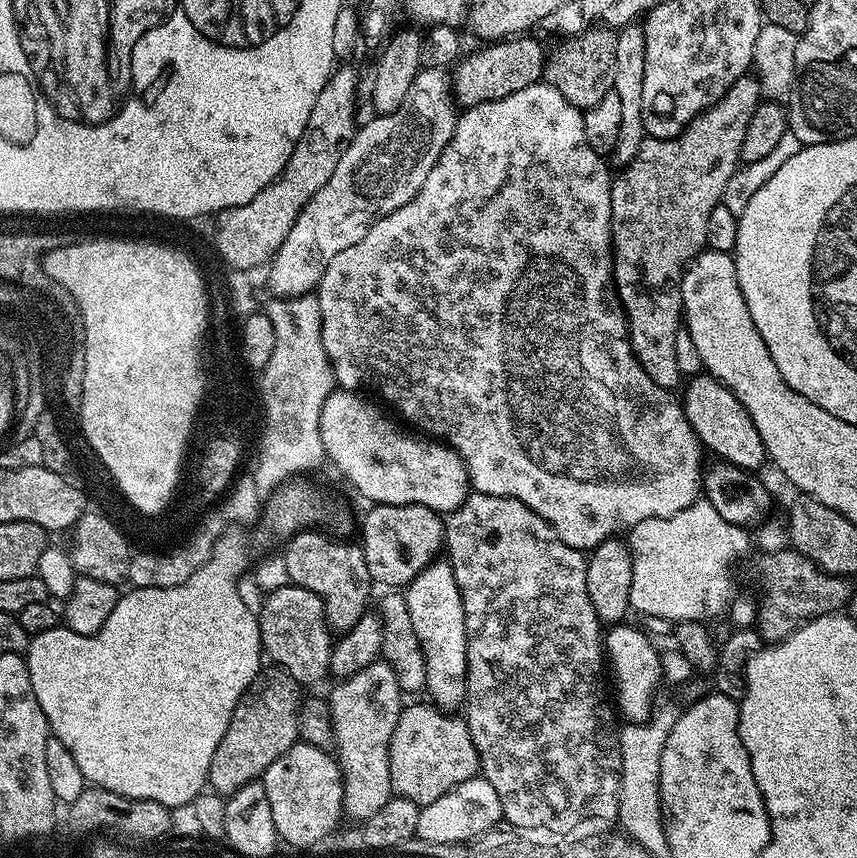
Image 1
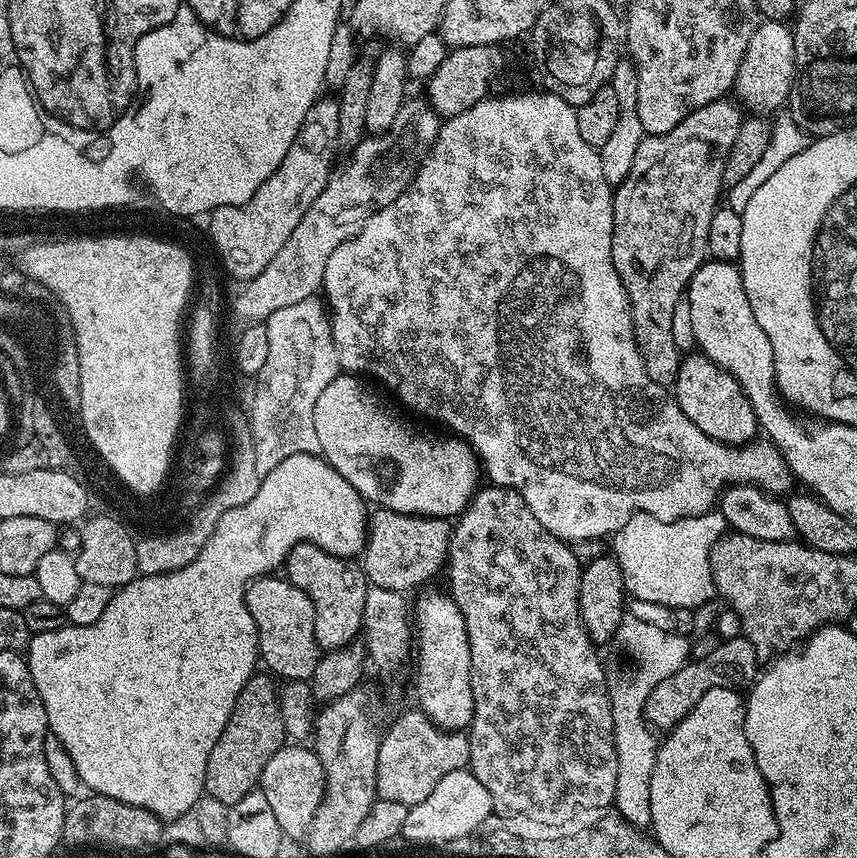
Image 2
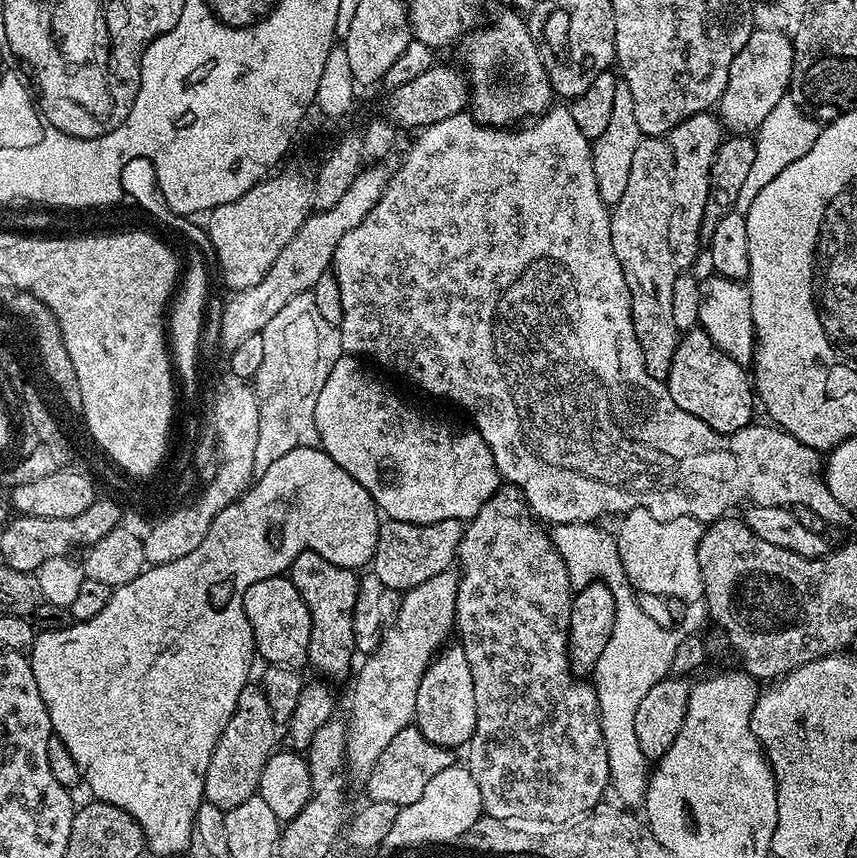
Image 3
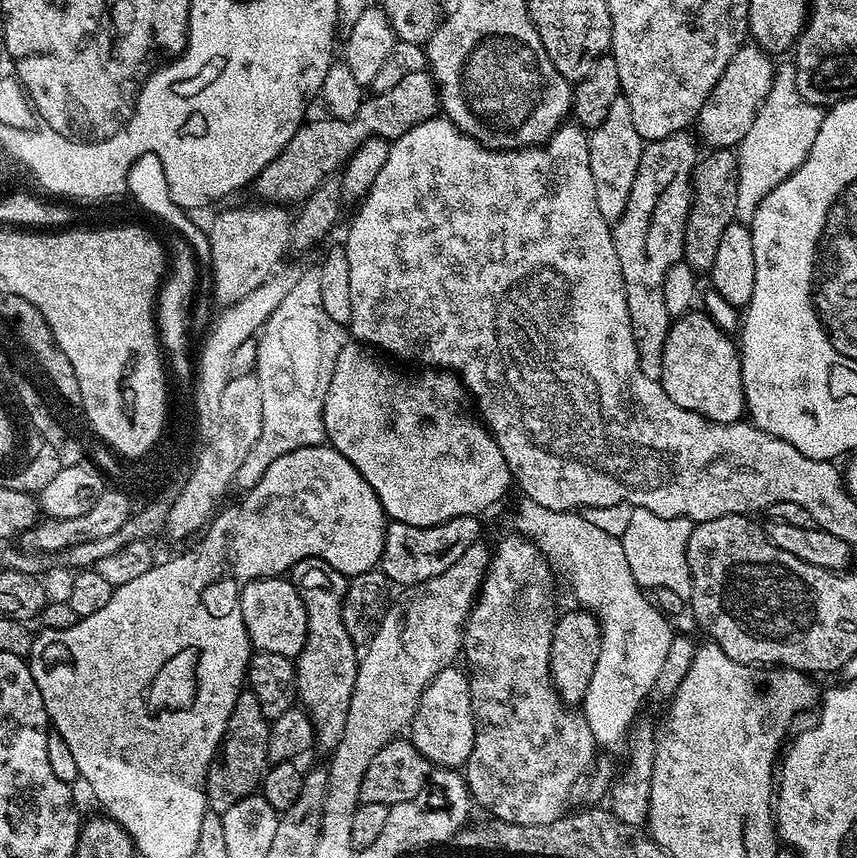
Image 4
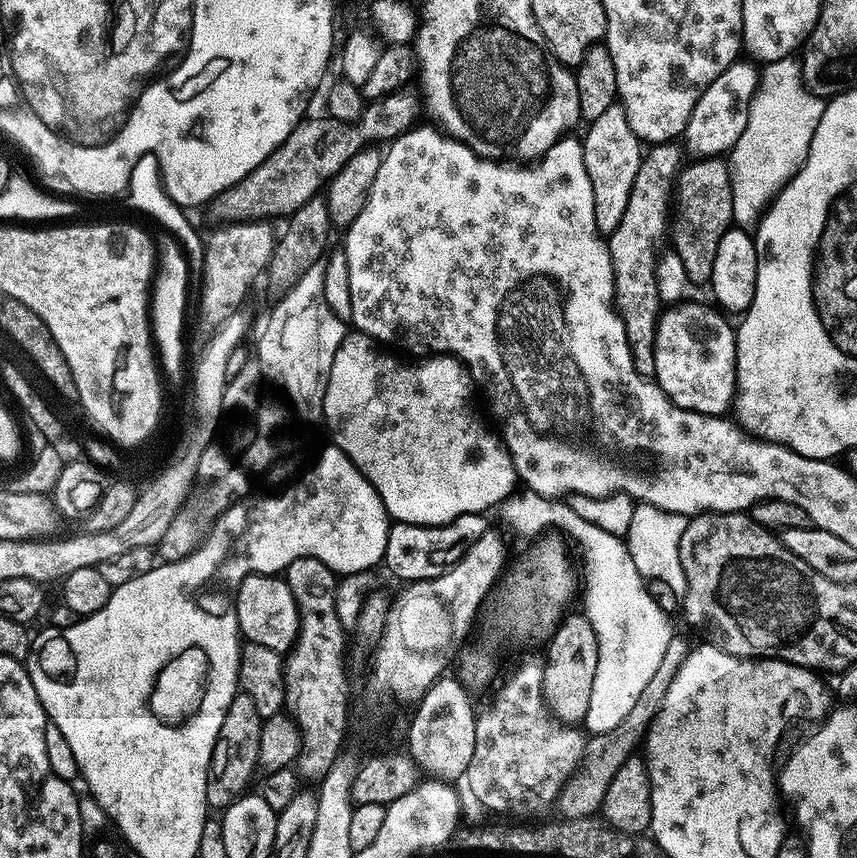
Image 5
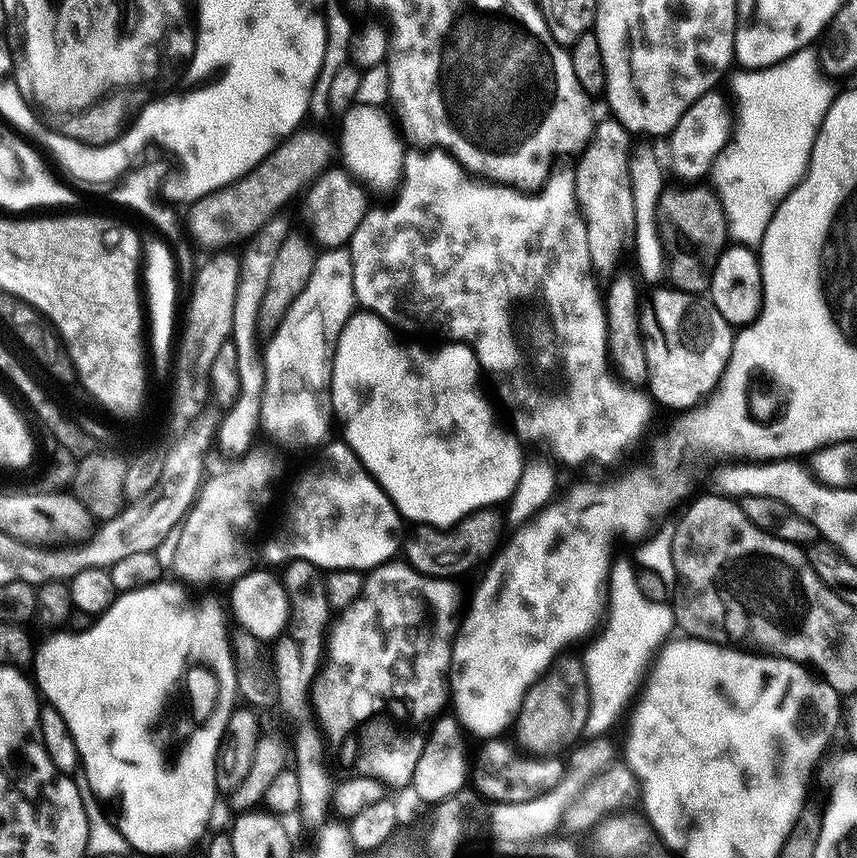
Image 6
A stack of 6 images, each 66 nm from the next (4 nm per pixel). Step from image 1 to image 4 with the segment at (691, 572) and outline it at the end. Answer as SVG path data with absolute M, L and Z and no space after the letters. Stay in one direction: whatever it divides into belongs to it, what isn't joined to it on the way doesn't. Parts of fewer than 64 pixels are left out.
M632 508L622 531L622 543L626 550L626 562L630 562L630 574L644 590L665 587L682 597L692 594L690 566L686 562L686 546L694 527L686 518L662 518L645 508Z

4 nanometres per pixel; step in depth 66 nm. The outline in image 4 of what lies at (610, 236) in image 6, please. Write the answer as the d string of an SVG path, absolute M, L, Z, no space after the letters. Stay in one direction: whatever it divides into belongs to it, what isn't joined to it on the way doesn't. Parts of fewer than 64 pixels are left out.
M619 96L610 106L610 114L602 118L597 128L591 129L588 136L588 153L590 154L590 174L594 178L594 198L598 202L598 214L609 222L622 218L626 210L626 198L630 198L630 186L634 186L634 174L638 162L644 153L645 140L634 130L634 118L630 114L630 102Z

